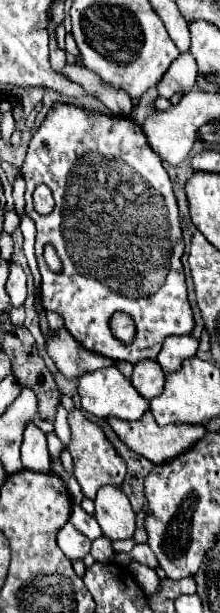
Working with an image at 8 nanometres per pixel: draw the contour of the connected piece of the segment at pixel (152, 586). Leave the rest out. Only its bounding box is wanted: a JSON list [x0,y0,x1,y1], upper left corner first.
[129,561,159,595]

